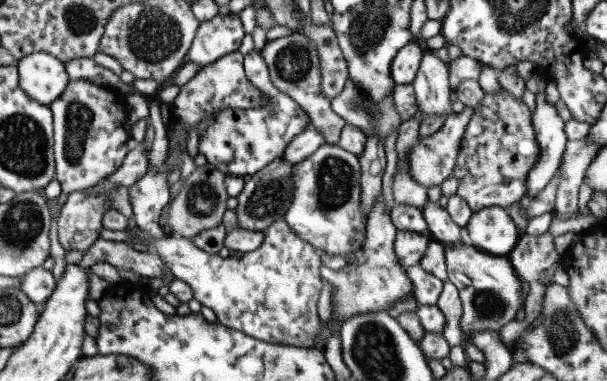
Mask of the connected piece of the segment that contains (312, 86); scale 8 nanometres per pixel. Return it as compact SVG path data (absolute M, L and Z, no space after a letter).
M293 32L287 37L279 37L266 41L259 51L269 73L274 91L285 93L306 113L309 125L313 126L326 144L337 144L344 121L330 108L330 98L321 92L321 75L319 74L319 58L315 46L301 34Z

